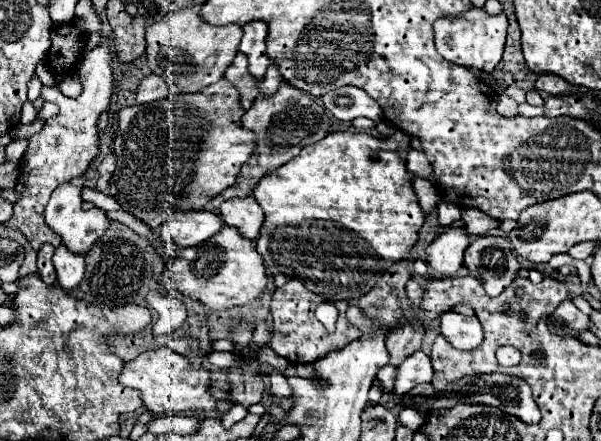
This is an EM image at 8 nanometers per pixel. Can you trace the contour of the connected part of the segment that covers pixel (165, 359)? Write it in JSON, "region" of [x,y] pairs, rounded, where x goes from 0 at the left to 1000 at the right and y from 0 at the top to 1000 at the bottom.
{"region":[[[285,789],[238,798],[211,821],[201,839],[198,866],[235,889],[238,916],[255,939],[334,939],[361,930],[361,907],[351,893],[351,844],[341,834],[308,830],[308,812]]]}

